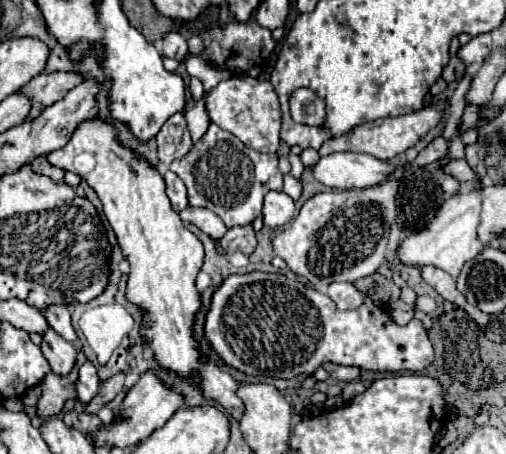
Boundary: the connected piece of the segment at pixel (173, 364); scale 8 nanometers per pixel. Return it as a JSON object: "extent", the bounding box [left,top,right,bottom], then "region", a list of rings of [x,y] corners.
{"extent":[46,119,244,421],"region":[[[98,119],[80,123],[68,145],[52,151],[46,159],[54,167],[78,173],[102,201],[104,215],[118,239],[122,255],[130,263],[126,299],[144,311],[140,335],[152,349],[158,365],[178,377],[192,379],[204,399],[216,401],[240,421],[244,403],[236,395],[238,383],[214,359],[202,355],[194,337],[196,313],[202,307],[196,275],[204,261],[204,247],[194,233],[182,227],[178,213],[170,207],[162,175],[146,161],[134,159],[130,149],[118,145],[116,129]]]}

